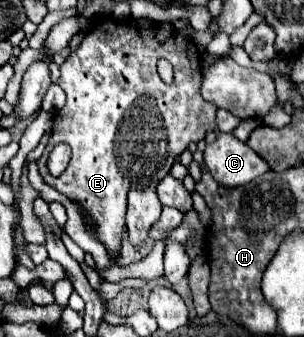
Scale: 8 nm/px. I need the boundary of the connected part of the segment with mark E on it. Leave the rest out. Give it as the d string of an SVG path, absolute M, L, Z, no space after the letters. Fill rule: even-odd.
M129 19L117 23L97 23L81 41L81 45L63 61L59 87L67 93L65 105L55 113L53 135L45 153L39 157L39 173L43 181L69 199L77 201L99 225L97 237L107 247L111 257L117 257L121 247L121 237L125 231L125 211L127 211L127 193L131 187L149 187L157 183L171 171L173 161L187 149L193 141L201 141L209 129L215 127L217 107L209 101L203 105L199 93L201 87L201 55L193 41L185 41L183 35L173 27L171 35L159 43L157 41L159 25L151 19ZM157 59L167 59L173 65L175 79L171 85L165 85L157 73ZM57 143L67 143L71 147L71 161L59 177L47 173L47 159L51 149Z

